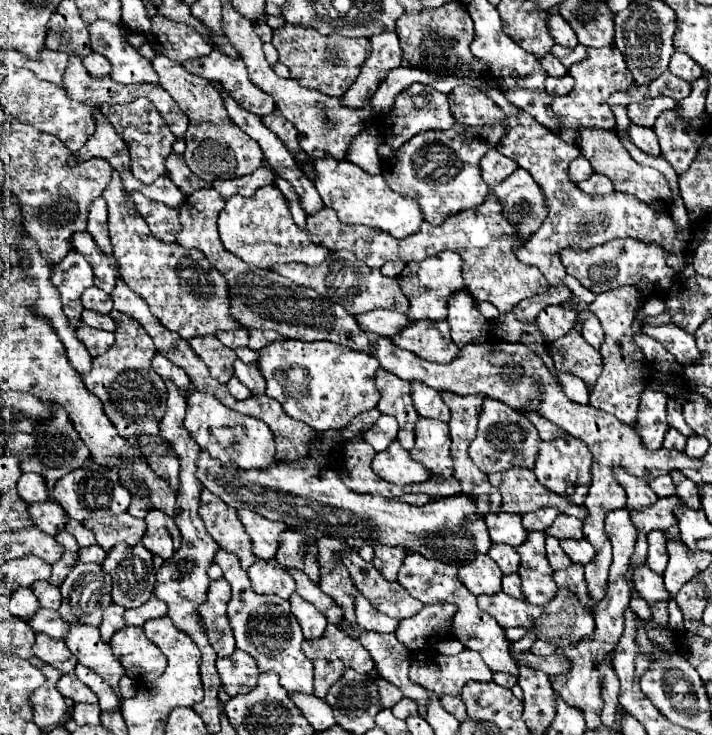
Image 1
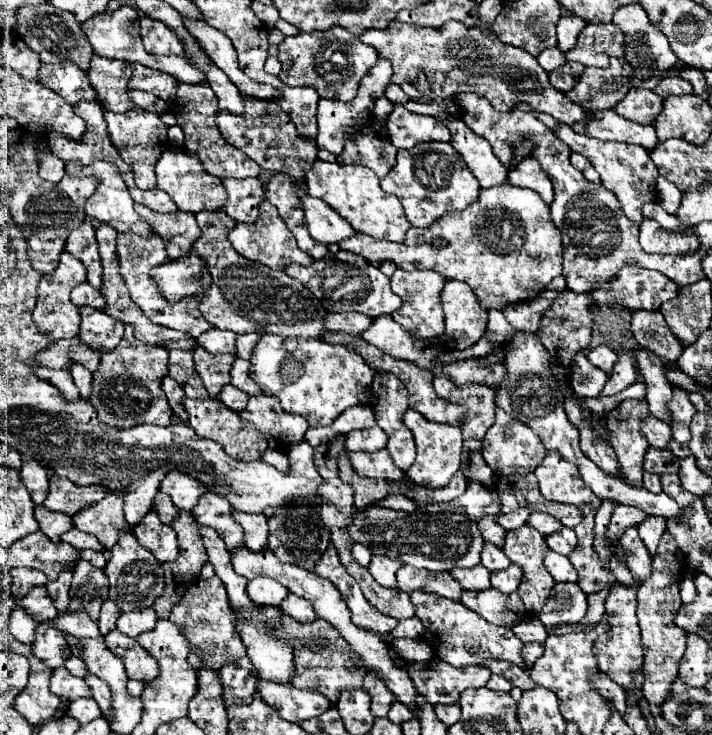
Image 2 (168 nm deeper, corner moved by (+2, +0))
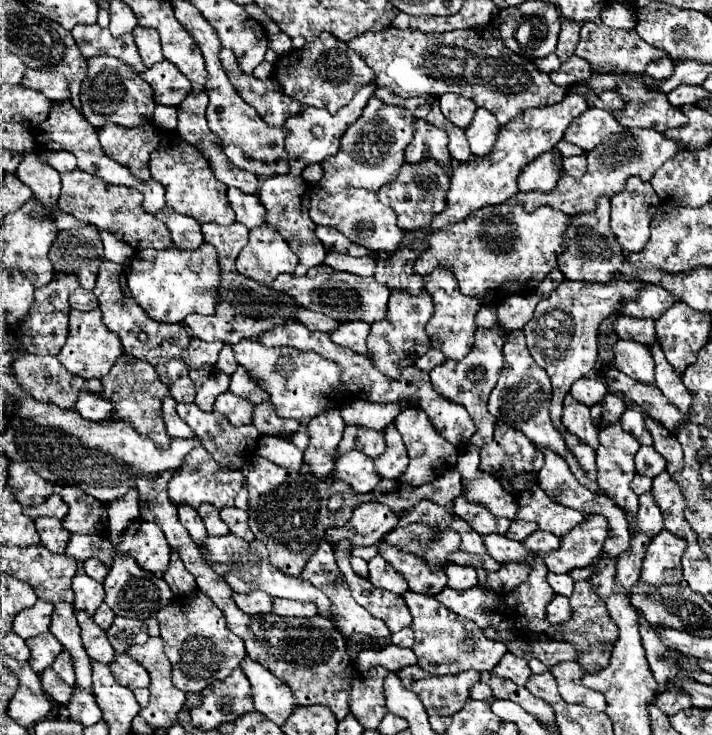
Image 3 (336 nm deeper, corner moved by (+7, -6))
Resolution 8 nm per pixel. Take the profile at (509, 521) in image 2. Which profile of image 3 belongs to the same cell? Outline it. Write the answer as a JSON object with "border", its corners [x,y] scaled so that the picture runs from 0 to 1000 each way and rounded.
{"border":[[[642,675],[636,680],[636,697],[645,699],[645,705],[650,705],[673,727],[709,727],[718,713],[718,707],[692,702],[681,688],[659,683],[653,675]]]}

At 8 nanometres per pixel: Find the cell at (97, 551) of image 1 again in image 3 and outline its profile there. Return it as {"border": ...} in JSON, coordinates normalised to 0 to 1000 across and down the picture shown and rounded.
{"border":[[[122,762],[119,765],[119,778],[131,786],[131,789],[136,789],[136,792],[145,792],[147,789],[147,784],[150,784],[150,778],[153,778],[153,773],[147,770],[147,767],[142,767],[139,762]]]}

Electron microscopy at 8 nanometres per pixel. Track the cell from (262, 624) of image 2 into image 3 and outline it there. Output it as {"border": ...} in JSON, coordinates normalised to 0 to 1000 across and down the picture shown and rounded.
{"border":[[[254,686],[254,688],[251,688],[251,707],[254,707],[254,713],[265,721],[265,727],[268,727],[271,735],[274,735],[274,740],[282,743],[282,740],[288,737],[291,721],[288,721],[288,716],[285,716],[285,710],[282,710],[277,694],[268,691],[265,686]]]}

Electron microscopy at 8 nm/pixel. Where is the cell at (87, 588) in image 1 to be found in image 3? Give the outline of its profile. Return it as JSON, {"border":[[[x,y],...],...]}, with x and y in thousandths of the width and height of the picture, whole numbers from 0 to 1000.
{"border":[[[108,781],[103,786],[103,805],[105,805],[103,827],[105,830],[119,830],[125,838],[133,835],[133,830],[142,824],[145,811],[147,811],[145,795],[133,792],[122,781]]]}

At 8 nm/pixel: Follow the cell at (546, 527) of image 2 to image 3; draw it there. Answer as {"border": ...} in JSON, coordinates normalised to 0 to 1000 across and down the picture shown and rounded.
{"border":[[[721,707],[718,710],[718,716],[715,716],[715,721],[709,724],[709,729],[715,729],[718,735],[737,735],[737,729],[743,729],[743,727],[749,727],[754,721],[754,713],[749,713],[749,710],[737,710],[737,707]]]}

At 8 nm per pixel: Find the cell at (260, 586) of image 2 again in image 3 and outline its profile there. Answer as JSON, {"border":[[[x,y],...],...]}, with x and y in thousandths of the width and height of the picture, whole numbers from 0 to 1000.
{"border":[[[355,803],[350,808],[327,805],[327,816],[333,827],[341,830],[344,835],[378,835],[381,833],[381,811],[367,803]]]}

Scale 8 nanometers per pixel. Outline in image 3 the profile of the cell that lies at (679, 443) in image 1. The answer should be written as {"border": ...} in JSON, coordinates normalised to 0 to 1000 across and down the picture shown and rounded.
{"border":[[[878,558],[878,563],[872,566],[872,582],[875,582],[878,588],[883,588],[886,593],[892,593],[900,604],[909,604],[909,607],[917,604],[914,590],[912,590],[912,585],[906,582],[906,571],[903,571],[903,563],[900,563],[900,561]]]}

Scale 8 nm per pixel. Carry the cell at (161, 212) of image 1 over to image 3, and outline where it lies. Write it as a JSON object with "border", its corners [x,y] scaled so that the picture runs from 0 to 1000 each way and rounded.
{"border":[[[232,283],[223,288],[223,297],[237,307],[243,332],[249,332],[251,337],[277,337],[285,332],[282,305],[271,294],[260,294]]]}

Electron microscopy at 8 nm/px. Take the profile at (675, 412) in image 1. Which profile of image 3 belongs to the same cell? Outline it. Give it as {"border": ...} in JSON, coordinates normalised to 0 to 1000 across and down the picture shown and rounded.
{"border":[[[867,463],[861,468],[861,482],[867,503],[906,522],[917,520],[917,487],[912,484],[912,473],[906,468],[889,463]]]}

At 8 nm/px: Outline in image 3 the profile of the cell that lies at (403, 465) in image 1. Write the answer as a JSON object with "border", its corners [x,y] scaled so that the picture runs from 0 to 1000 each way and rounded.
{"border":[[[501,612],[487,615],[485,620],[471,626],[465,650],[487,656],[499,669],[507,669],[507,672],[521,669],[535,653],[524,637],[524,626]]]}

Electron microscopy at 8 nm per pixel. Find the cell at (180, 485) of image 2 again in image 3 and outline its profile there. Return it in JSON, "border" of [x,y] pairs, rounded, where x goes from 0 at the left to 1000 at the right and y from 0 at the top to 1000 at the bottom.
{"border":[[[277,607],[261,620],[257,634],[240,650],[237,675],[246,686],[265,686],[271,691],[279,691],[279,686],[294,683],[310,694],[316,688],[327,688],[333,669],[341,664],[341,656],[344,648],[338,639],[305,631],[285,607]]]}

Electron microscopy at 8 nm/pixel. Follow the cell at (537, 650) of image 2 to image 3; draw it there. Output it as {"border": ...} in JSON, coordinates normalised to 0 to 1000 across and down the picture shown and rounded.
{"border":[[[712,887],[704,895],[704,901],[690,912],[690,917],[712,922],[712,925],[721,925],[729,933],[737,933],[743,920],[746,920],[746,909],[743,909],[743,901],[737,895],[726,895],[718,887]]]}

